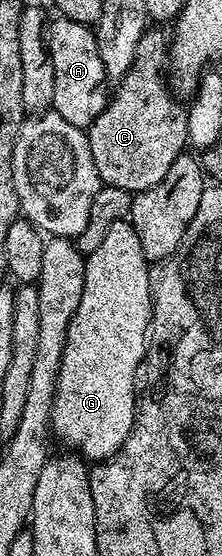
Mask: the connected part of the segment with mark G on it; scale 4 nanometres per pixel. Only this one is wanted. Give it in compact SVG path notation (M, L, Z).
M127 219L113 223L101 247L86 254L85 260L85 287L81 291L81 303L77 303L77 311L69 323L65 351L61 355L51 431L54 440L59 440L63 447L77 451L88 462L98 463L106 461L123 446L135 425L135 372L147 353L147 333L151 329L151 270L145 251L141 251L141 239L137 239L137 231Z

